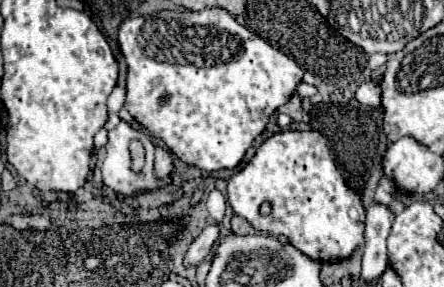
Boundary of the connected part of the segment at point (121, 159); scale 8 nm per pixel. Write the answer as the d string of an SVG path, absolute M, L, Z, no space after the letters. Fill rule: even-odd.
M121 121L113 131L109 131L109 143L107 143L107 157L105 161L101 163L101 171L103 171L103 183L113 189L115 193L119 195L137 195L141 191L147 191L147 189L155 189L159 185L163 185L165 181L157 179L153 175L153 153L155 153L155 145L151 143L151 137L145 133L145 131L139 131L139 129L133 129L129 123ZM131 139L139 139L145 147L145 165L141 169L141 173L133 173L129 171L131 169L131 159L129 159L129 141Z

